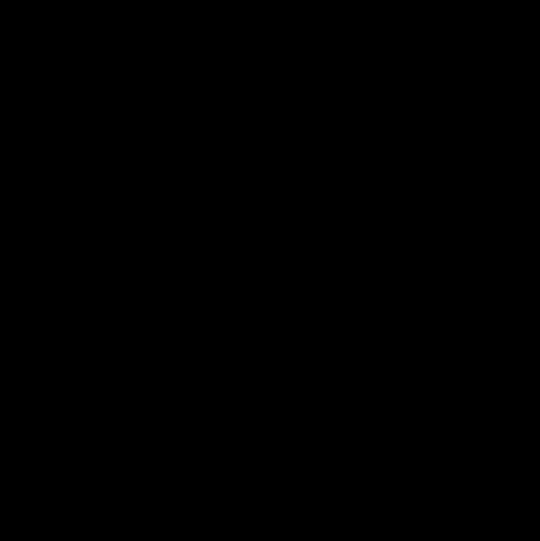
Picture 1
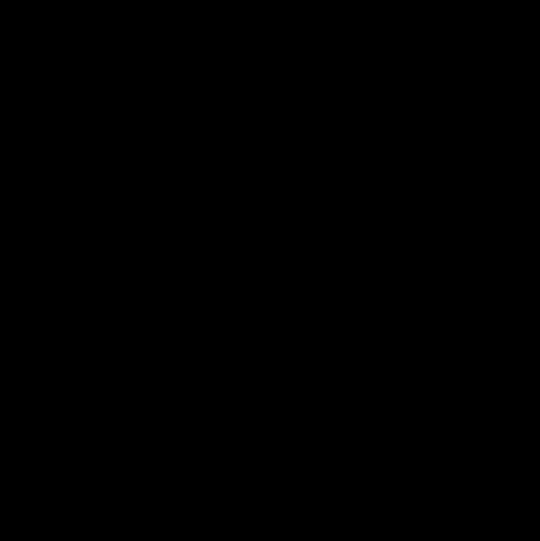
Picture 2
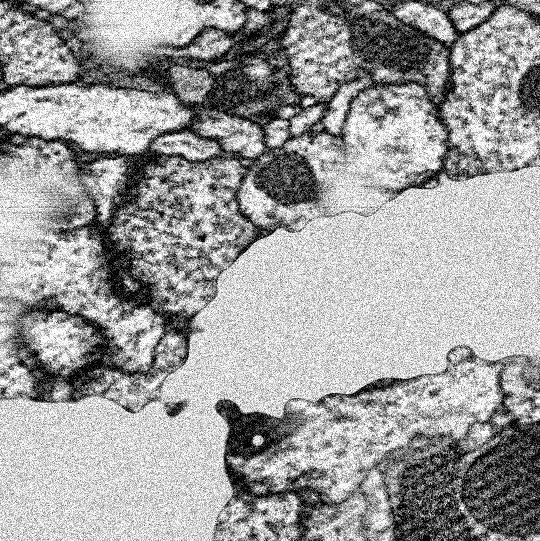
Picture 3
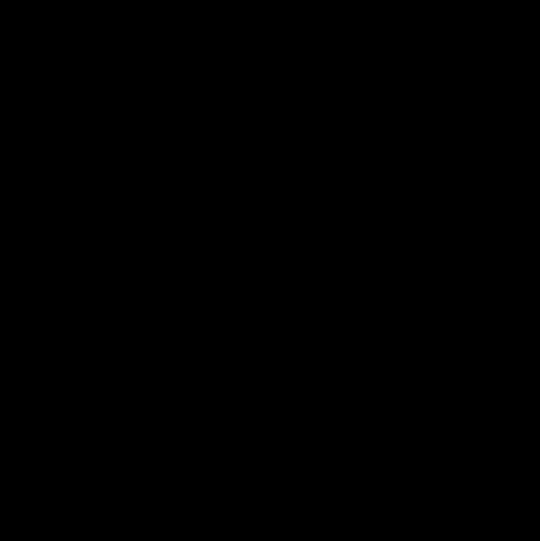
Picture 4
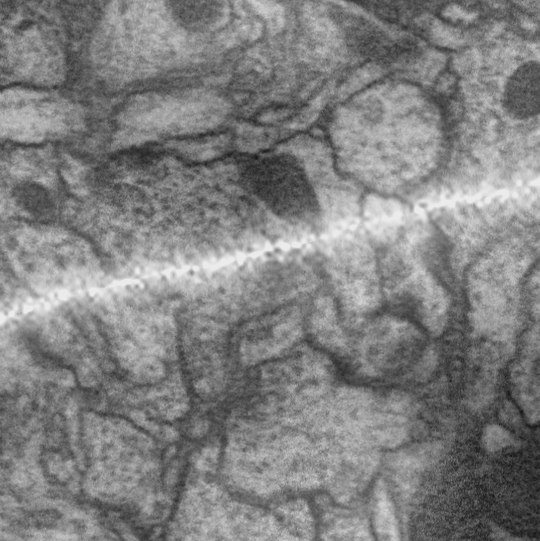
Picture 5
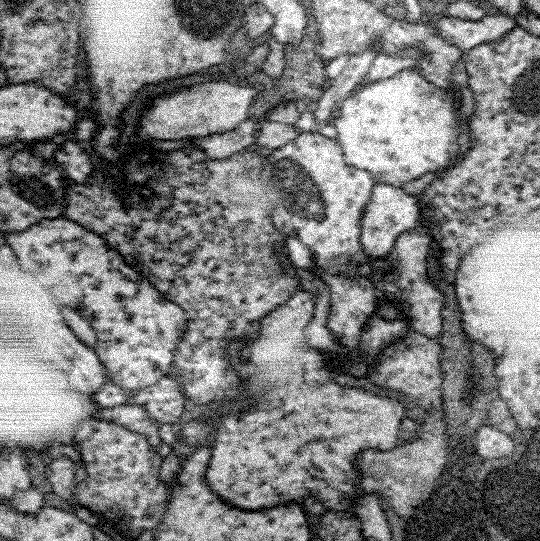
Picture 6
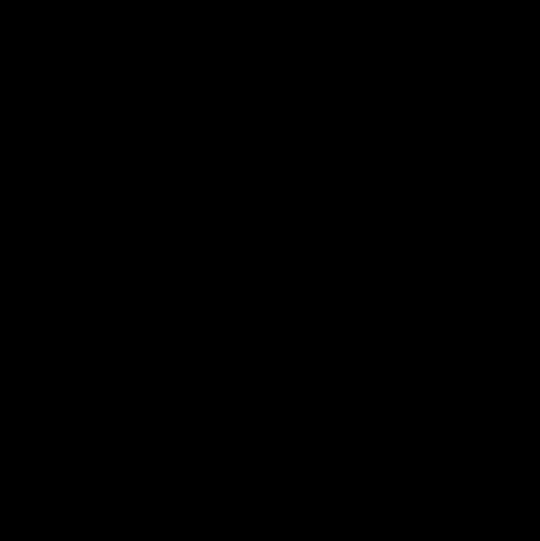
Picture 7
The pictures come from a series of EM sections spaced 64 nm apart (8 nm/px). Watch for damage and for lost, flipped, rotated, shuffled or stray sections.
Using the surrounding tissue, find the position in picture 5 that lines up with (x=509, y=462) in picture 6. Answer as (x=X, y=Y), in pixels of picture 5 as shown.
(x=518, y=459)

